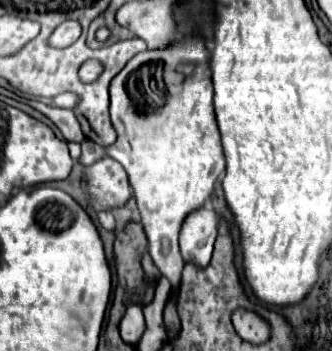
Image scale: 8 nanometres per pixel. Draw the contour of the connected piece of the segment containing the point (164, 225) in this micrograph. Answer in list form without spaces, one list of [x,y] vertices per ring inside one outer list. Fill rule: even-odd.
[[[179,40],[173,48],[147,50],[133,56],[125,68],[111,80],[111,124],[117,132],[117,140],[107,148],[107,154],[115,158],[127,172],[129,184],[141,214],[141,224],[147,236],[147,252],[161,276],[169,278],[173,286],[181,280],[183,258],[179,254],[177,236],[183,220],[205,206],[215,190],[217,178],[225,172],[225,158],[221,138],[213,112],[213,84],[209,76],[209,50],[201,40]],[[173,74],[181,74],[183,80],[171,80]]]

